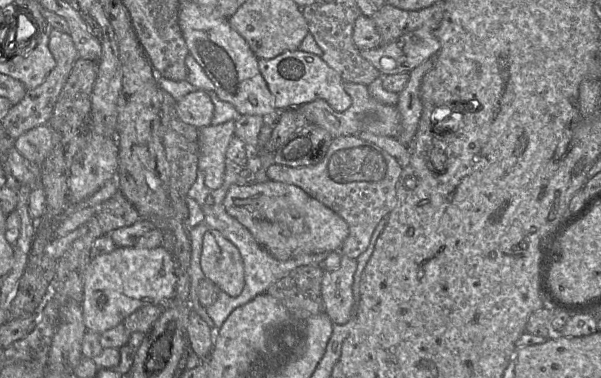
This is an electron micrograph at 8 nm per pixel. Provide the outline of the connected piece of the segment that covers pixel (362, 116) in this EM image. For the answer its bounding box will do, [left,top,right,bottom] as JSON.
[291,81,401,138]

